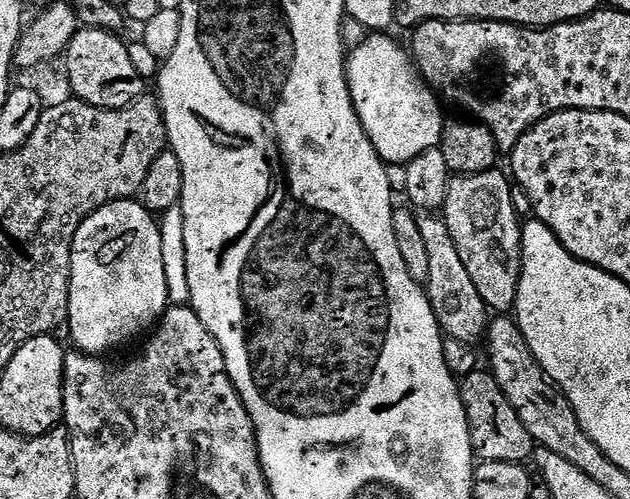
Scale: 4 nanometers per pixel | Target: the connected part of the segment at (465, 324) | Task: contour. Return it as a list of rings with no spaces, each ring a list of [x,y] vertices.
[[[436,213],[417,214],[418,229],[422,233],[422,241],[430,256],[430,277],[426,284],[428,300],[434,309],[434,317],[440,322],[440,330],[449,340],[456,343],[476,343],[485,338],[486,328],[490,322],[490,312],[478,294],[478,288],[466,273],[466,265],[462,265],[462,257],[458,257],[458,249],[454,249],[454,237],[450,237],[450,229],[443,218]]]

